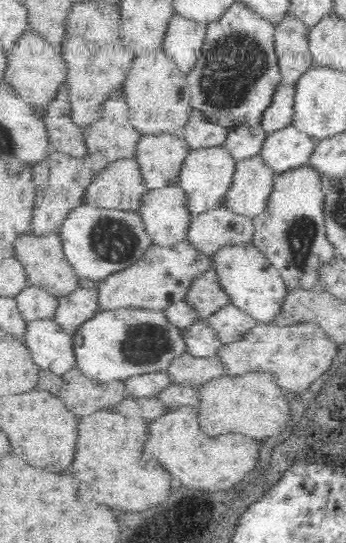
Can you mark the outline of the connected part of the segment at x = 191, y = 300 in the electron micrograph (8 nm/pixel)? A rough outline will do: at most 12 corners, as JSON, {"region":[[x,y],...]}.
{"region":[[210,269],[194,277],[183,300],[206,319],[230,303]]}

